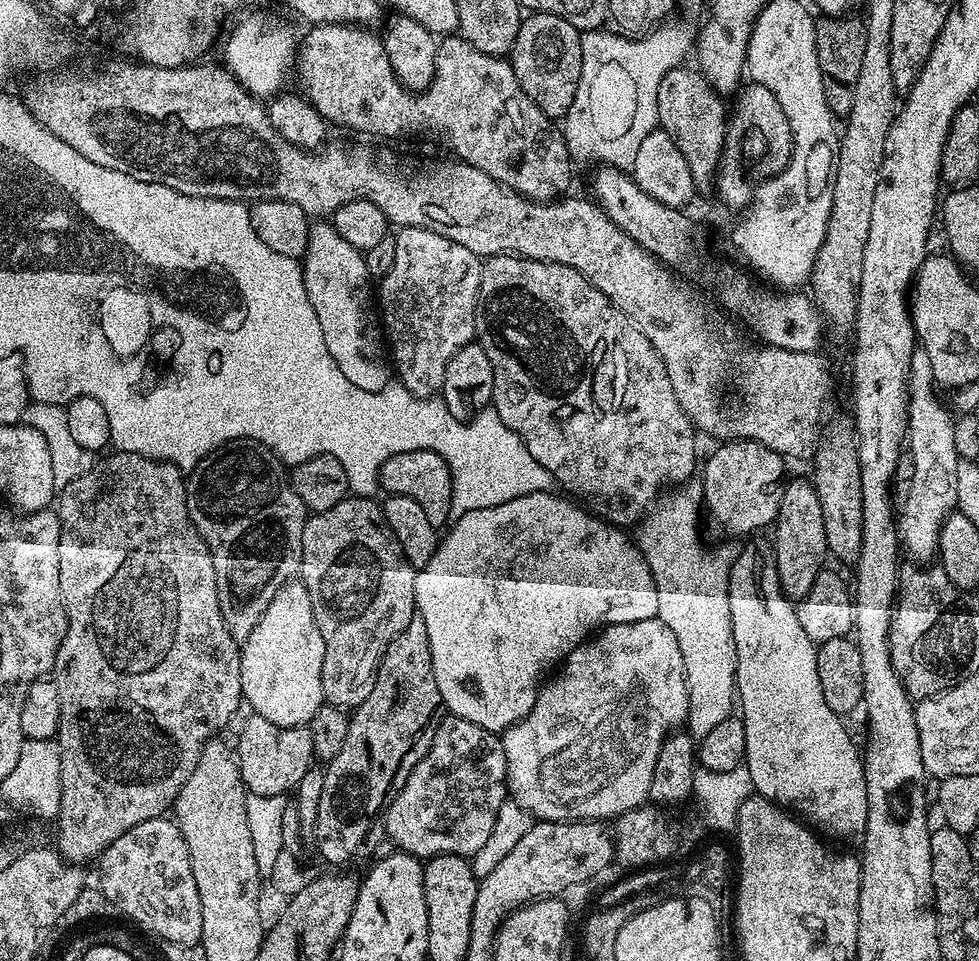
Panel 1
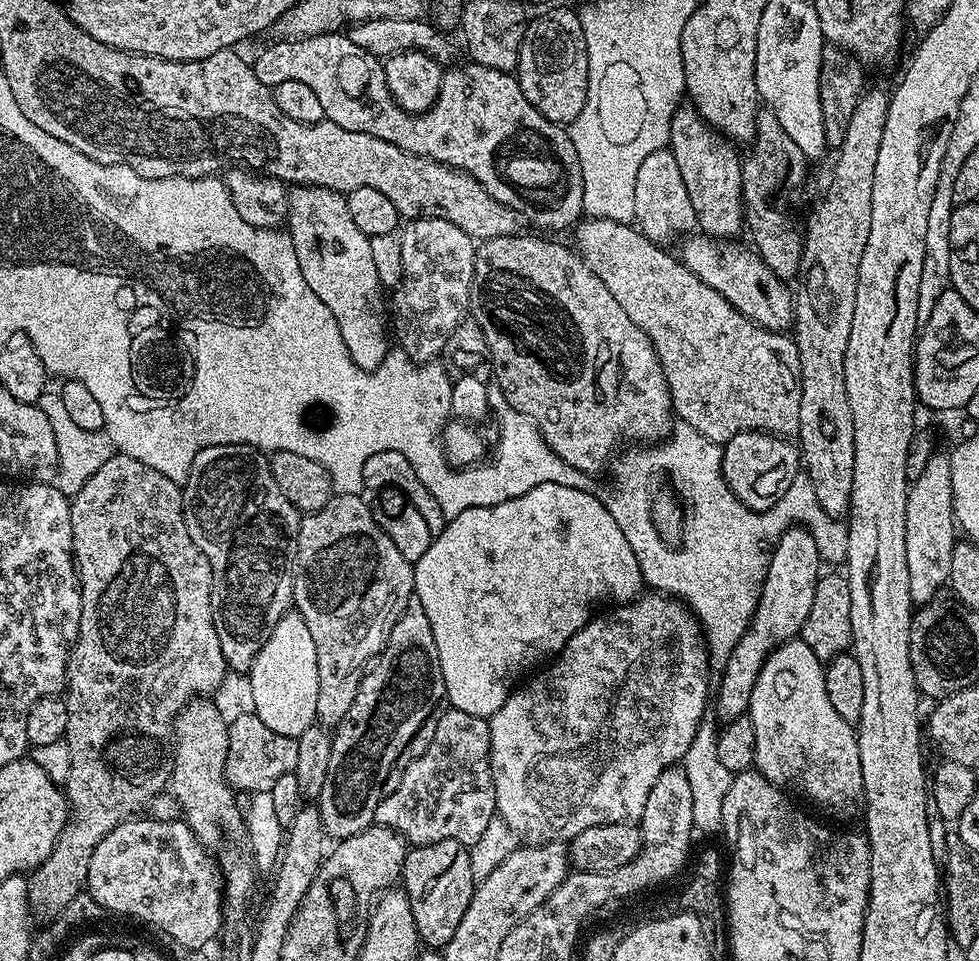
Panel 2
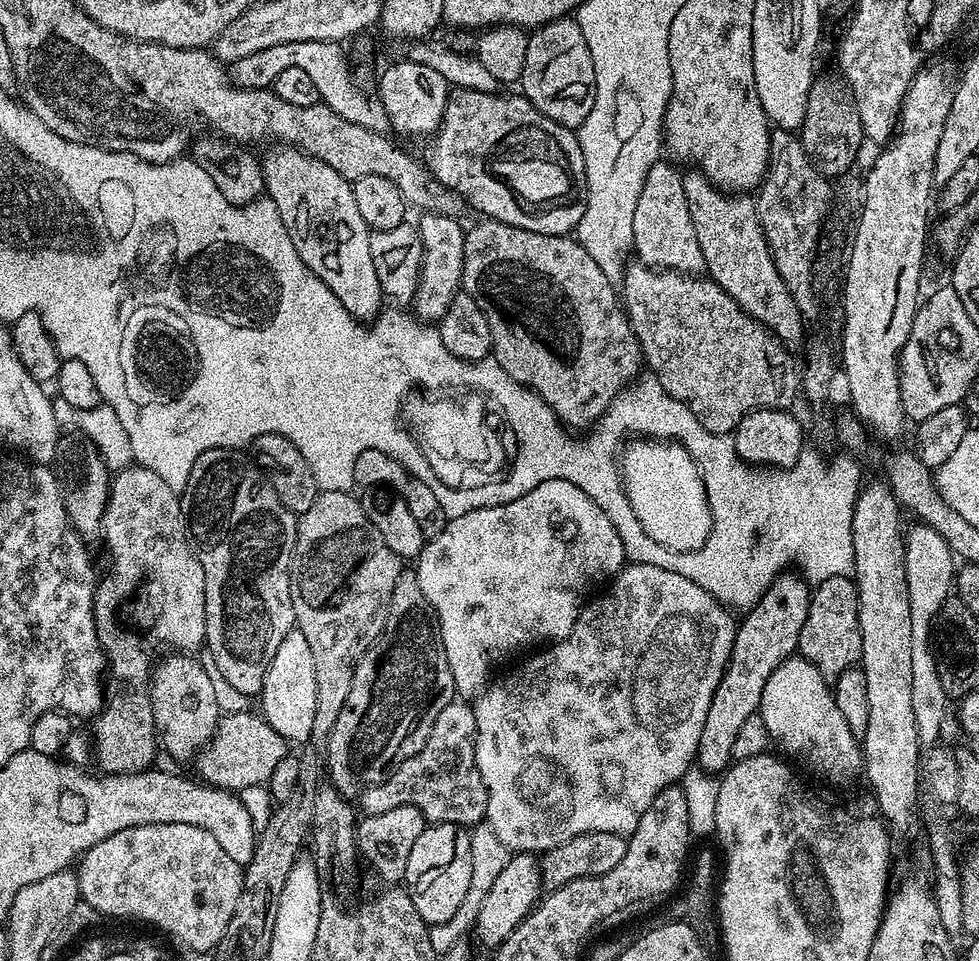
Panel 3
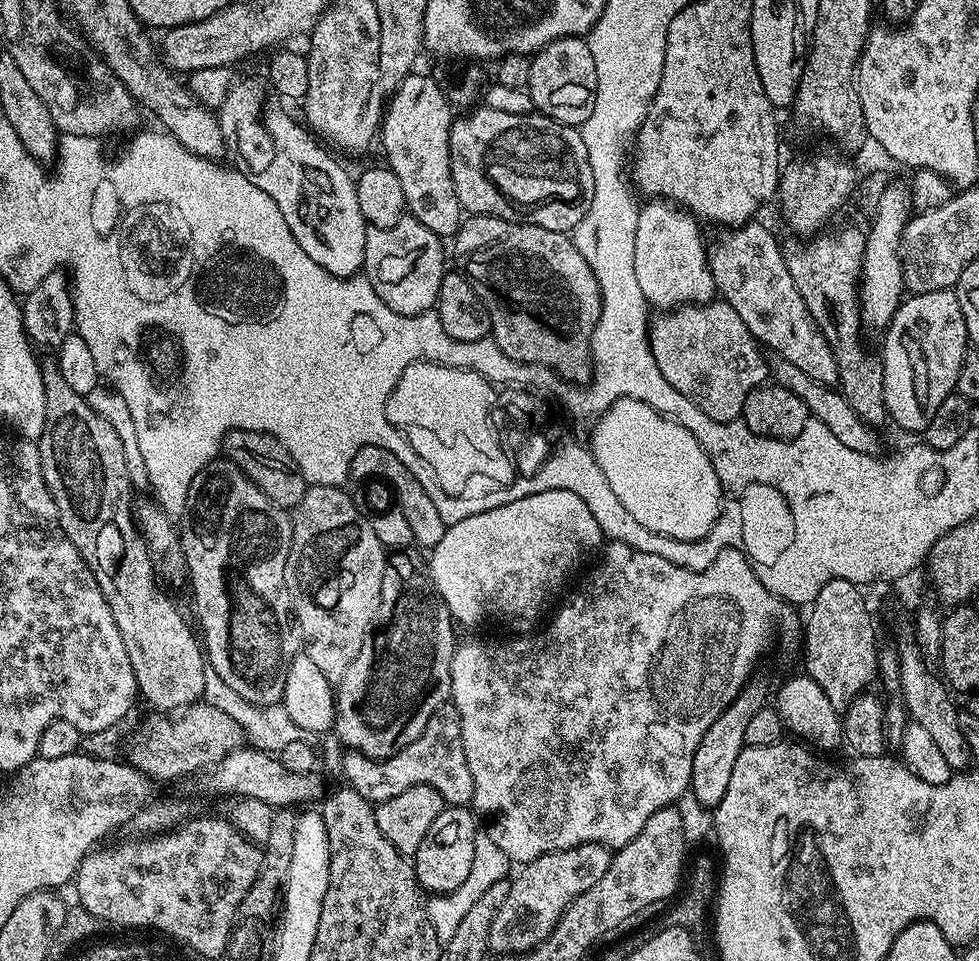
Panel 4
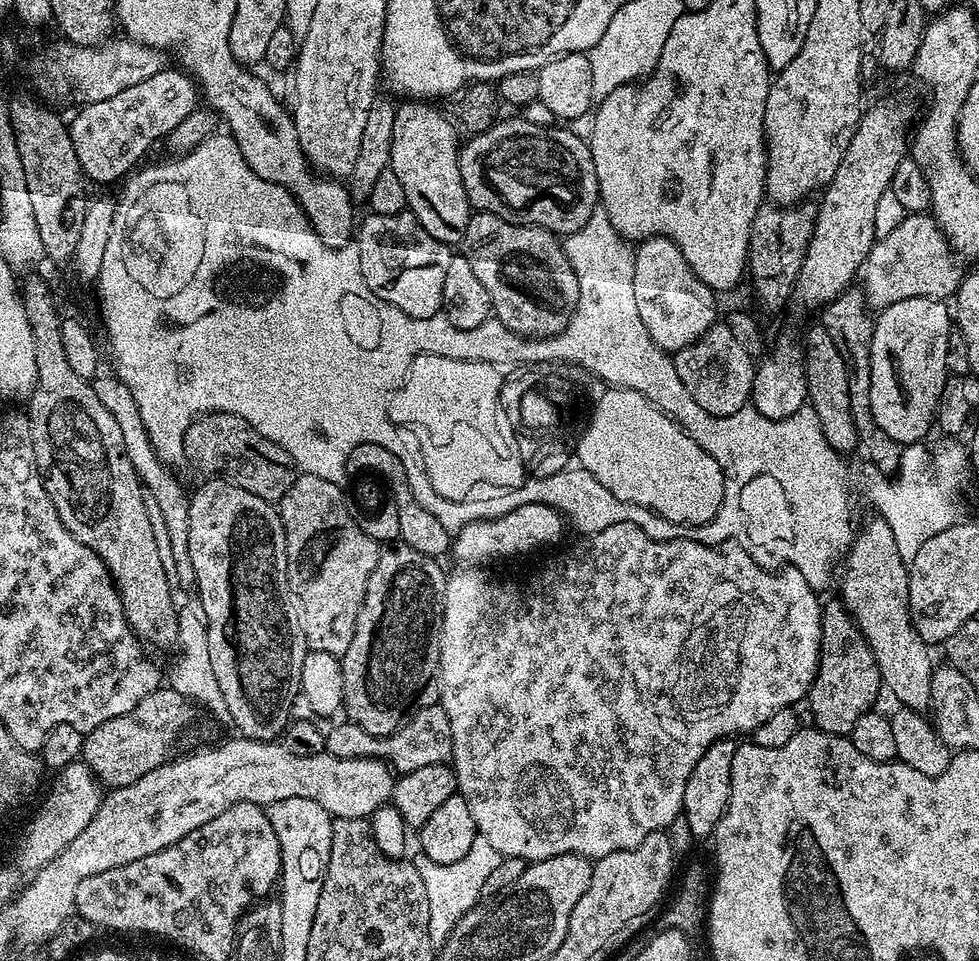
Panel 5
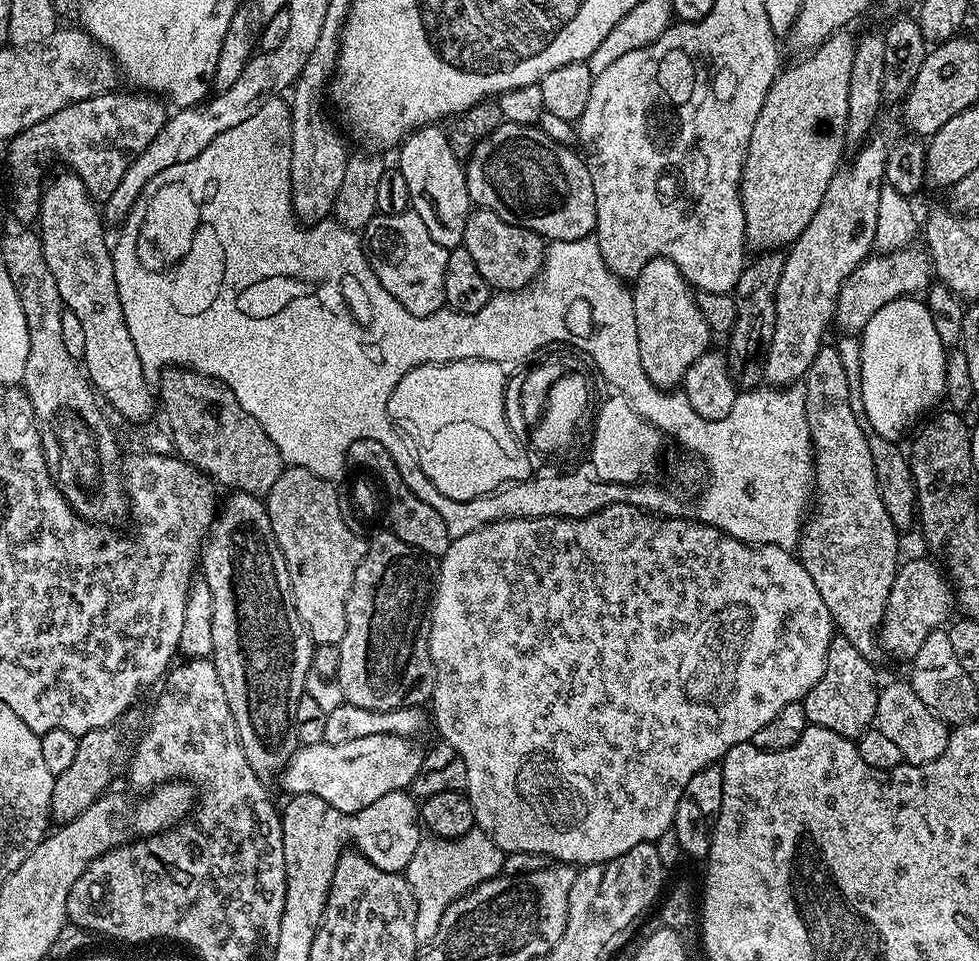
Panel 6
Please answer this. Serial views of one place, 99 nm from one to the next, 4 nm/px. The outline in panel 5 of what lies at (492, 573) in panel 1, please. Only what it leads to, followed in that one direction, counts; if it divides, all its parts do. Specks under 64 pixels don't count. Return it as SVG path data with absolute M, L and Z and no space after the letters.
M523 504L510 514L502 514L493 520L479 520L468 524L461 532L455 533L451 555L460 559L464 566L484 566L487 560L500 560L503 556L520 556L523 552L532 552L535 548L544 548L547 544L556 544L566 528L565 517L548 504Z

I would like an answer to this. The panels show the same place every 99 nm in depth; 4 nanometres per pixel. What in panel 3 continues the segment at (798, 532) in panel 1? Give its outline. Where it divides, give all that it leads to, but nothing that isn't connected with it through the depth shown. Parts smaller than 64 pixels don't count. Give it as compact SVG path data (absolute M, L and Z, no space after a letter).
M785 570L774 578L754 607L743 613L744 620L742 616L737 623L728 665L722 674L722 682L718 682L718 690L714 690L706 723L702 726L702 738L698 738L695 763L704 772L720 774L733 763L732 747L738 730L750 714L759 712L762 690L766 690L770 674L774 674L774 670L778 670L778 666L782 666L782 662L786 662L800 647L809 595L808 581L795 571Z

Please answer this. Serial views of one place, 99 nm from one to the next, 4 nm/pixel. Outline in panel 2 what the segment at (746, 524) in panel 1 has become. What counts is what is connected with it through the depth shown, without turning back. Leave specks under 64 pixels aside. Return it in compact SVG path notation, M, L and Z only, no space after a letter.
M771 432L734 434L722 446L722 474L728 488L747 508L764 512L774 506L794 482L802 468L799 447L791 439L773 436Z

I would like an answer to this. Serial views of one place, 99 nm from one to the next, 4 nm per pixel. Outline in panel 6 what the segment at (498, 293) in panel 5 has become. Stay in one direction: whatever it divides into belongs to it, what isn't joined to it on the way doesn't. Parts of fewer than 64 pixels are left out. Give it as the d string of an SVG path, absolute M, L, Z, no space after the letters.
M473 207L466 218L462 247L470 250L470 258L474 258L474 266L478 266L489 288L517 292L532 283L532 279L540 273L540 267L544 265L546 241L543 236L534 234L534 230L526 230L514 222L506 222L506 218L498 218L494 210Z

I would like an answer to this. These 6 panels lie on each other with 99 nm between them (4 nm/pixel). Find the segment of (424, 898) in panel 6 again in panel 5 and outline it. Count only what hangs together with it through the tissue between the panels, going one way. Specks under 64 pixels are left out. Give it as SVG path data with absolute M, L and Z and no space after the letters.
M477 834L470 850L458 862L439 864L432 862L422 854L415 857L414 863L418 874L422 874L422 886L426 886L426 898L430 901L430 938L433 945L446 942L450 930L458 926L458 918L479 904L482 899L482 886L486 886L486 878L496 869L502 859L498 850L486 837Z

